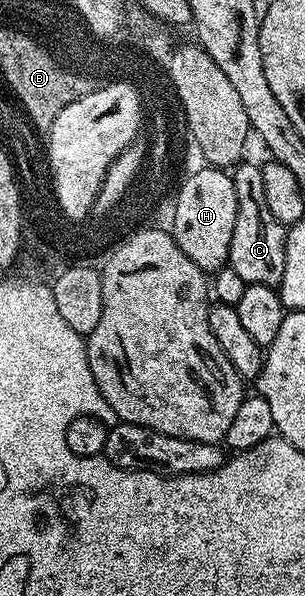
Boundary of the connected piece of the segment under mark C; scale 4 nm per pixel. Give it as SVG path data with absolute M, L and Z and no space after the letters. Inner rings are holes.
M241 163L232 173L234 195L238 199L238 215L234 219L234 239L230 239L228 265L248 285L279 286L282 271L286 268L286 227L274 219L270 206L266 204L266 190L262 184L262 168L259 164Z

